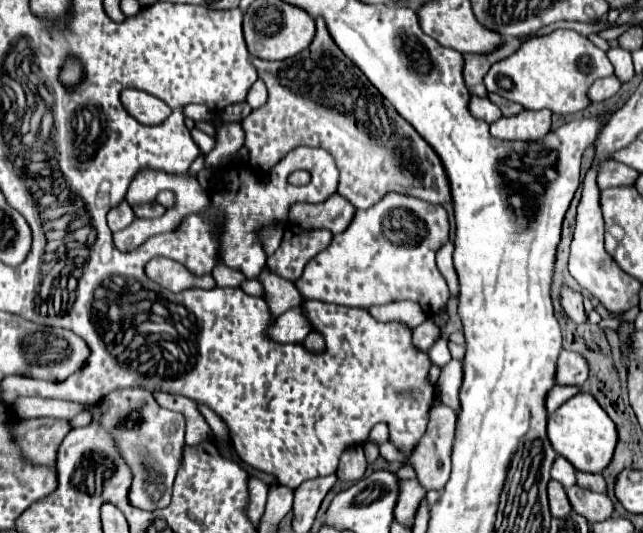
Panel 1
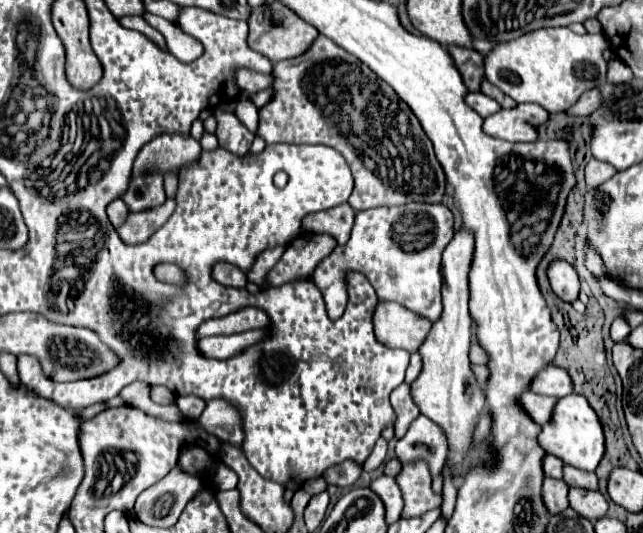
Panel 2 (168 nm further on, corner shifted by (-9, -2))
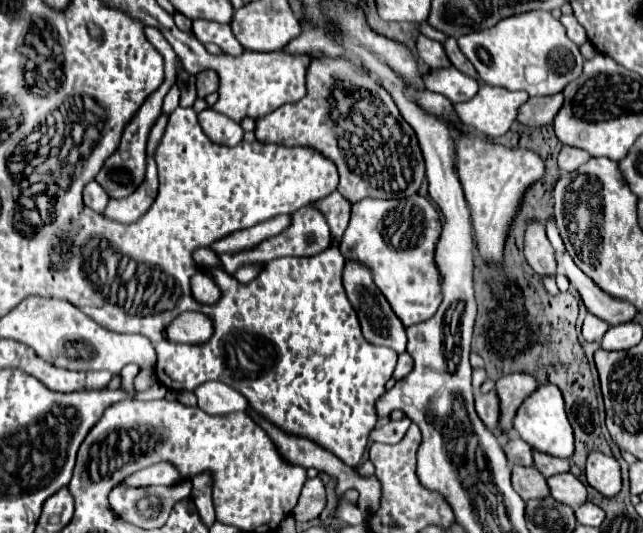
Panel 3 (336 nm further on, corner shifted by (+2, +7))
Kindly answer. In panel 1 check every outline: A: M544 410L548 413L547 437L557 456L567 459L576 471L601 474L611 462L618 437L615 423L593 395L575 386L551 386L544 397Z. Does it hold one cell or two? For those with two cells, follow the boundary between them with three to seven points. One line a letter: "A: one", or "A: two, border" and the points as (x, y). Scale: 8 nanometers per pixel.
A: two, border (580, 389), (564, 401), (548, 414)

